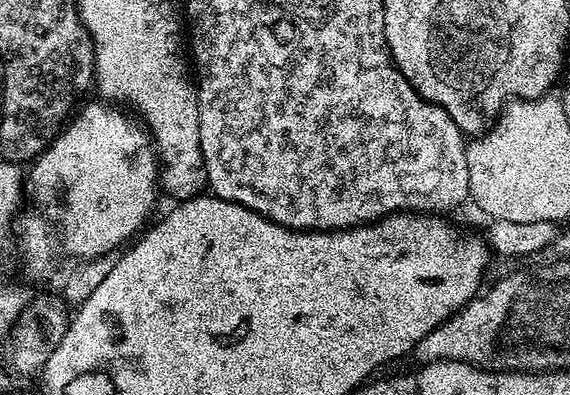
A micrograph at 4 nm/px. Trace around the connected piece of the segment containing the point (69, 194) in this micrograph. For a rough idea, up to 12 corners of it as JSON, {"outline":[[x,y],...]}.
{"outline":[[81,108],[27,170],[24,261],[115,254],[149,224],[139,120]]}

